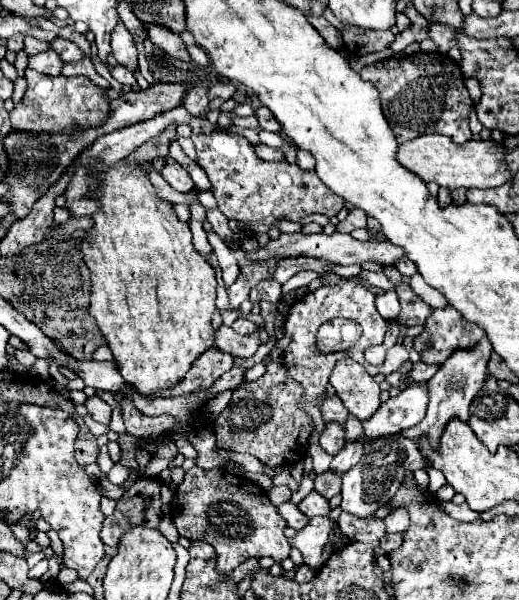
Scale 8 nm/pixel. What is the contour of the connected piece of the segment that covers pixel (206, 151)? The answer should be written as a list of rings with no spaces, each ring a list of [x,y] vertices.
[[[215,129],[211,133],[193,133],[191,139],[197,149],[197,163],[205,169],[213,185],[211,191],[219,203],[219,211],[227,219],[271,225],[279,217],[287,217],[289,221],[301,223],[301,219],[311,213],[335,217],[345,207],[345,201],[339,195],[333,195],[317,179],[315,171],[303,171],[287,161],[265,163],[257,159],[251,143],[237,133]]]

